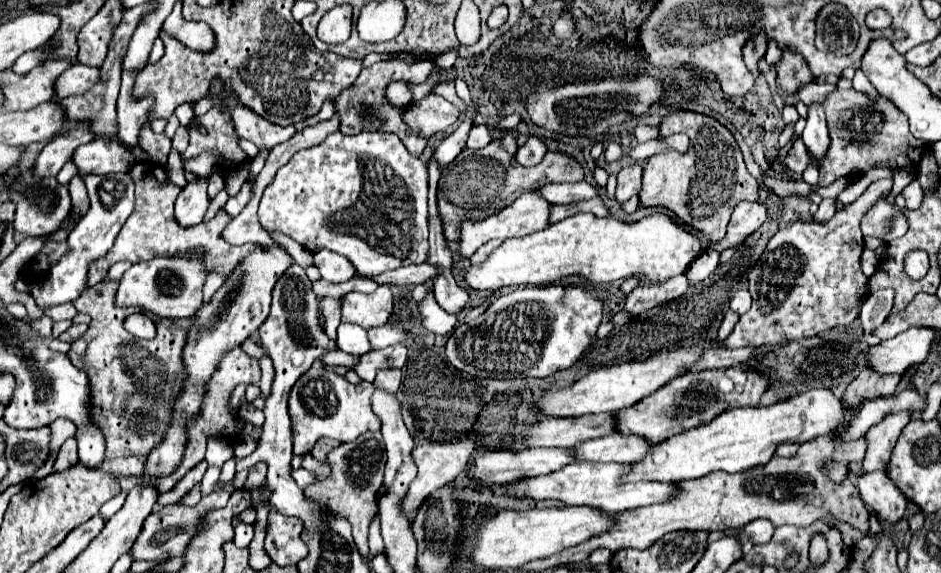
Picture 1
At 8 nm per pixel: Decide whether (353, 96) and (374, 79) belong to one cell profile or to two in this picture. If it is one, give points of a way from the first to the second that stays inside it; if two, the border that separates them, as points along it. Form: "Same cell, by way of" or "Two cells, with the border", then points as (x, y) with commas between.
Same cell, by way of (363, 89)

